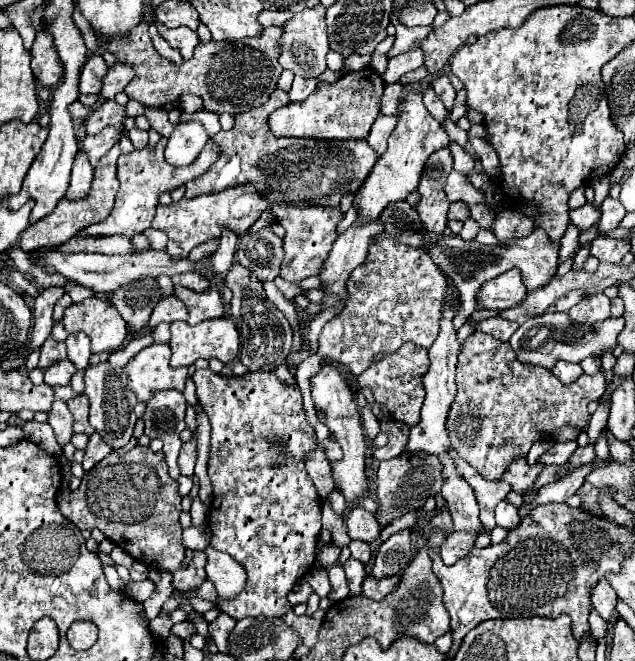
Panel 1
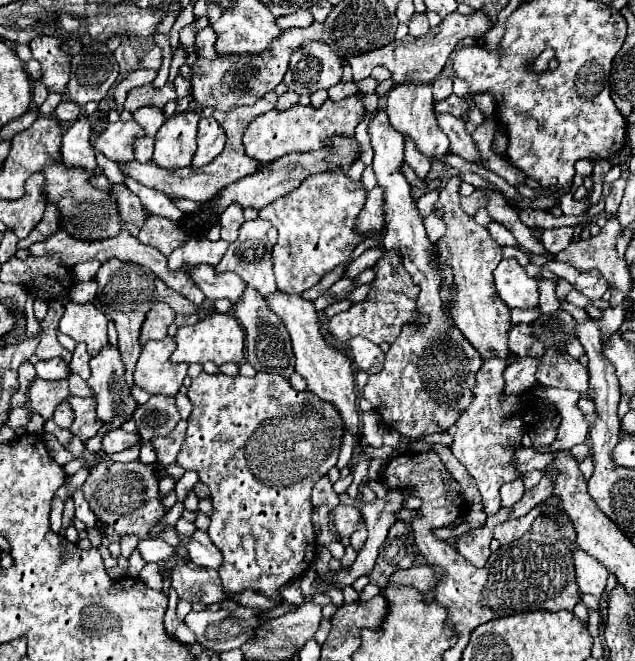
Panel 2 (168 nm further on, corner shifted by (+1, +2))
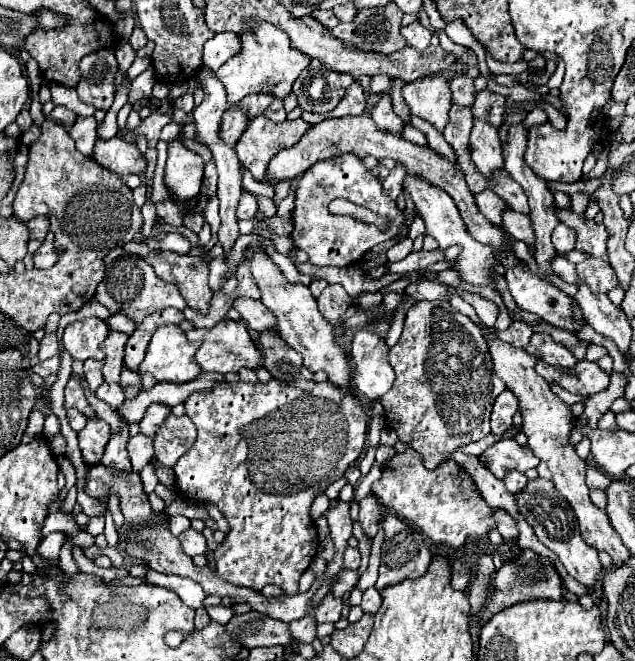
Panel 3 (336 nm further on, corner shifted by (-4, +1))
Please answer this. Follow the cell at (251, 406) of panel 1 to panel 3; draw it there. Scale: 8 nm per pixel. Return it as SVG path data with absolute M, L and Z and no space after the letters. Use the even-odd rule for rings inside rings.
M278 379L256 385L244 381L216 383L212 391L192 393L184 405L186 415L198 429L198 439L174 467L176 491L184 499L216 505L232 527L232 531L226 535L226 541L216 547L214 553L220 579L232 585L252 587L256 591L260 591L264 585L276 585L284 591L284 595L296 595L300 575L308 569L318 553L318 535L308 513L310 505L362 455L370 421L364 405L348 389L340 389L328 381L282 383ZM260 431L280 431L280 435L288 435L288 447L292 447L292 455L300 455L300 459L308 463L308 471L312 471L312 487L304 487L304 491L288 491L288 495L256 487L256 479L252 479L252 467L248 467L248 455L252 455L252 439L256 439Z

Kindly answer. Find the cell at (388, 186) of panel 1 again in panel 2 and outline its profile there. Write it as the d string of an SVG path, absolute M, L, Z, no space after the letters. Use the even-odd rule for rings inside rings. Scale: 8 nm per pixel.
M397 84L387 94L387 114L389 114L391 126L403 136L409 136L415 142L415 148L429 160L443 156L449 150L447 136L439 130L437 120L435 120L431 92L433 92L431 84Z

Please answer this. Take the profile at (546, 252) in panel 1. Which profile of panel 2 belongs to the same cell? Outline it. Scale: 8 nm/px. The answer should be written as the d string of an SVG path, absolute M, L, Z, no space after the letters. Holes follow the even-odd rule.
M551 228L551 230L543 230L543 246L547 248L547 252L557 254L561 250L565 250L571 244L571 236L573 236L573 228Z

